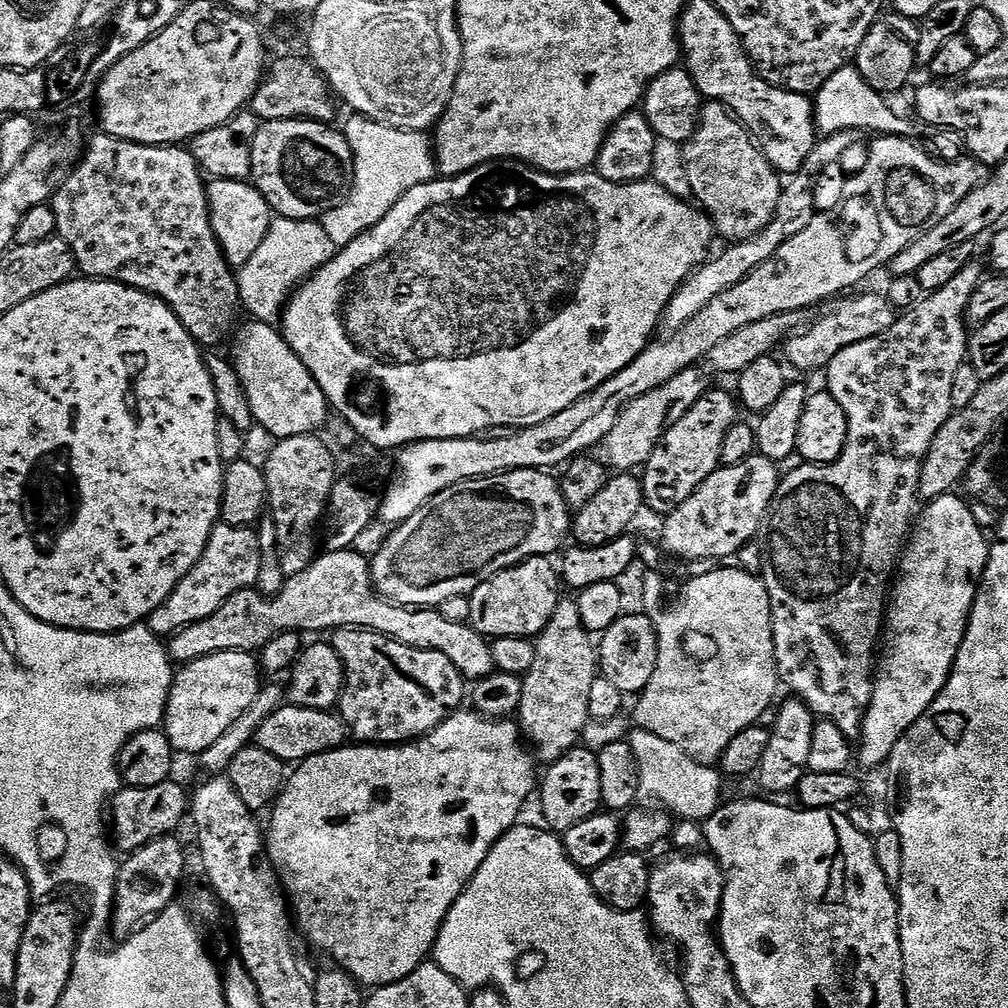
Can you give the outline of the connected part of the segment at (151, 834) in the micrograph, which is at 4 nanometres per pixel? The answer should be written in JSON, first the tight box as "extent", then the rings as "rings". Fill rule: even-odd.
{"extent":[110,778,189,854],"rings":[[[176,778],[158,782],[158,786],[121,787],[110,800],[110,832],[114,837],[115,847],[124,854],[136,852],[158,838],[175,833],[177,831],[175,828],[186,820],[189,812],[189,789],[184,789]],[[114,835],[116,835],[116,840]]]}

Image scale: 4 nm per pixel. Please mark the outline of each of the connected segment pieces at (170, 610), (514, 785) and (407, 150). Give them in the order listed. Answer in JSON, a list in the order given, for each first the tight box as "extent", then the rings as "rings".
[{"extent":[146,522,260,638],"rings":[[[223,522],[217,523],[216,529],[210,534],[210,542],[206,542],[206,550],[202,550],[202,558],[174,586],[168,601],[146,621],[147,628],[161,638],[170,638],[180,629],[194,622],[202,622],[202,618],[210,618],[218,606],[226,602],[236,592],[251,588],[258,578],[260,565],[260,547],[256,537],[256,528],[239,528]]]},{"extent":[266,710,538,989],"rings":[[[475,710],[464,711],[453,712],[433,732],[410,740],[406,744],[345,746],[335,748],[333,752],[323,752],[311,756],[308,760],[299,761],[294,768],[296,773],[293,776],[291,773],[287,777],[284,791],[271,809],[272,825],[267,825],[266,828],[268,856],[272,859],[272,866],[282,881],[283,891],[290,901],[290,908],[299,931],[301,928],[305,938],[336,963],[333,965],[350,973],[356,981],[369,989],[385,988],[387,984],[398,982],[429,959],[430,953],[436,947],[440,927],[444,924],[446,914],[452,909],[452,904],[468,887],[482,862],[486,862],[488,851],[492,846],[500,841],[505,832],[517,827],[519,820],[516,819],[519,818],[528,795],[531,792],[533,795],[537,791],[538,764],[522,739],[519,723],[508,718],[482,716]]]},{"extent":[322,114,438,250],"rings":[[[355,114],[349,115],[349,117],[349,120],[342,125],[342,131],[354,158],[352,190],[340,205],[327,212],[322,218],[326,234],[338,250],[350,246],[350,242],[354,242],[354,238],[358,238],[366,230],[378,226],[378,222],[382,222],[382,218],[386,218],[386,214],[390,214],[394,202],[398,202],[398,198],[402,198],[407,192],[414,190],[414,186],[428,184],[438,176],[434,140],[428,132],[402,130]]]}]

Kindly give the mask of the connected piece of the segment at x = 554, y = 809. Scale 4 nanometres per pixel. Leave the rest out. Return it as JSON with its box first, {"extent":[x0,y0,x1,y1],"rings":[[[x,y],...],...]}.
{"extent":[538,746,602,834],"rings":[[[587,746],[571,748],[561,760],[552,761],[545,772],[548,773],[545,776],[543,773],[538,797],[540,796],[540,808],[544,811],[543,823],[549,829],[563,834],[570,826],[578,826],[578,822],[601,811],[602,786],[598,786],[598,758],[593,749]]]}

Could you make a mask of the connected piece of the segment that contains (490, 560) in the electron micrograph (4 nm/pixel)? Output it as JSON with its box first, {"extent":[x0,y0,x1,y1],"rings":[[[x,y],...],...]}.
{"extent":[370,468,573,608],"rings":[[[523,468],[513,472],[499,472],[497,476],[463,480],[446,490],[442,490],[442,494],[434,494],[434,498],[430,498],[430,502],[426,502],[426,506],[422,506],[422,510],[418,510],[418,514],[414,514],[406,522],[395,525],[389,531],[392,533],[385,538],[384,545],[377,550],[376,557],[374,555],[371,557],[370,575],[377,592],[394,604],[406,604],[410,608],[436,608],[442,602],[446,602],[446,598],[468,596],[479,584],[486,582],[494,574],[507,568],[513,568],[515,564],[521,564],[523,560],[528,560],[531,556],[551,557],[552,552],[558,551],[557,553],[559,553],[561,551],[560,543],[564,539],[566,541],[569,539],[573,513],[569,509],[566,498],[563,497],[563,490],[560,488],[561,481],[556,476],[555,478],[552,476],[555,475],[539,468]]]}

